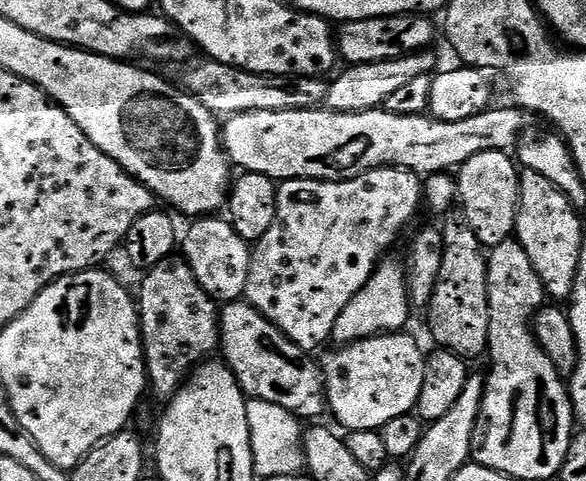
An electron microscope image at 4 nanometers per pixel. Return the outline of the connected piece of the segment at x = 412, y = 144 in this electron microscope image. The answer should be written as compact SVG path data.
M519 107L496 109L474 115L458 123L437 121L431 116L394 115L385 109L364 110L361 113L336 113L334 110L299 109L298 111L246 111L233 113L223 122L222 144L228 160L245 173L266 175L271 181L349 181L371 169L399 167L417 175L448 173L459 170L474 155L482 151L512 151L529 132L529 114Z

